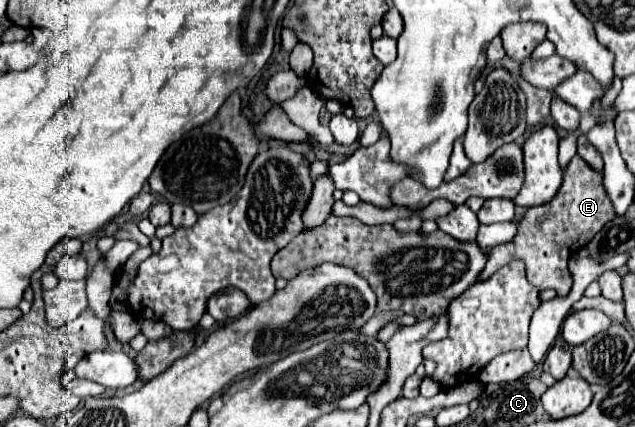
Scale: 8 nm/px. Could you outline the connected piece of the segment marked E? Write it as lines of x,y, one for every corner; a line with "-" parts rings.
574,156
564,170
564,180
556,196
542,206
528,208
524,218
518,222
518,234
506,242
492,248
486,268
480,278
488,280
496,270
512,260
526,262
528,280
538,288
554,288
557,296
564,297
572,288
572,276
568,272
568,258
586,246
606,222
614,220
616,212
612,208
610,196
602,184
602,172
596,172
580,156

